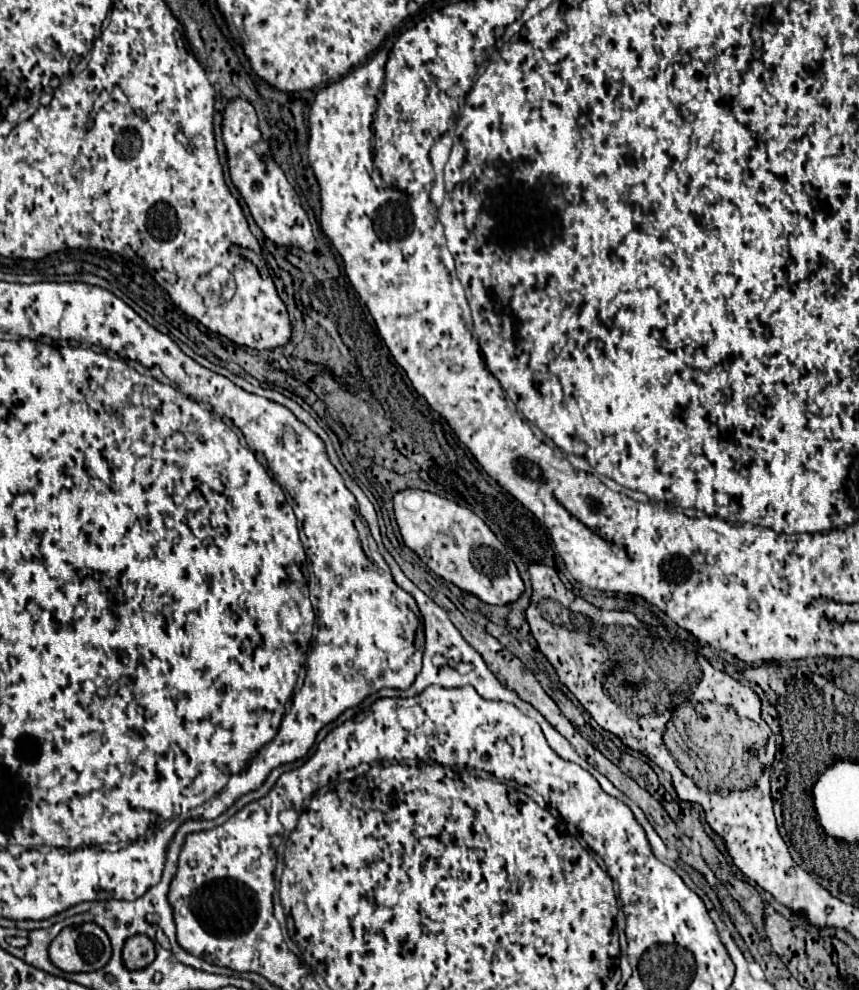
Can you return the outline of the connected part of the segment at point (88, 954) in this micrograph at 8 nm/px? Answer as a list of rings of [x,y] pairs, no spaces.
[[[96,922],[66,926],[50,944],[50,960],[64,972],[94,972],[112,956],[110,938]]]

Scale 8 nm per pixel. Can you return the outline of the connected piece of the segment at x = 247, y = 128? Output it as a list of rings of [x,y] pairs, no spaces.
[[[240,98],[232,100],[224,110],[222,134],[224,134],[226,152],[228,152],[228,164],[232,170],[232,180],[236,180],[234,186],[246,200],[254,222],[262,228],[266,238],[270,238],[278,246],[294,246],[298,242],[296,246],[300,246],[304,252],[314,252],[318,244],[314,234],[310,234],[312,226],[310,226],[306,210],[302,208],[298,192],[286,180],[284,172],[278,168],[278,164],[270,156],[258,156],[254,152],[254,144],[258,144],[262,136],[258,130],[258,118],[252,104]]]

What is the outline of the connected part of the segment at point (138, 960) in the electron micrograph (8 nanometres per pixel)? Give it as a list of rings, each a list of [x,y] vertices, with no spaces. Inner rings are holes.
[[[136,934],[126,940],[124,950],[122,950],[122,958],[124,958],[124,966],[128,970],[146,968],[156,958],[154,942],[144,934]]]

